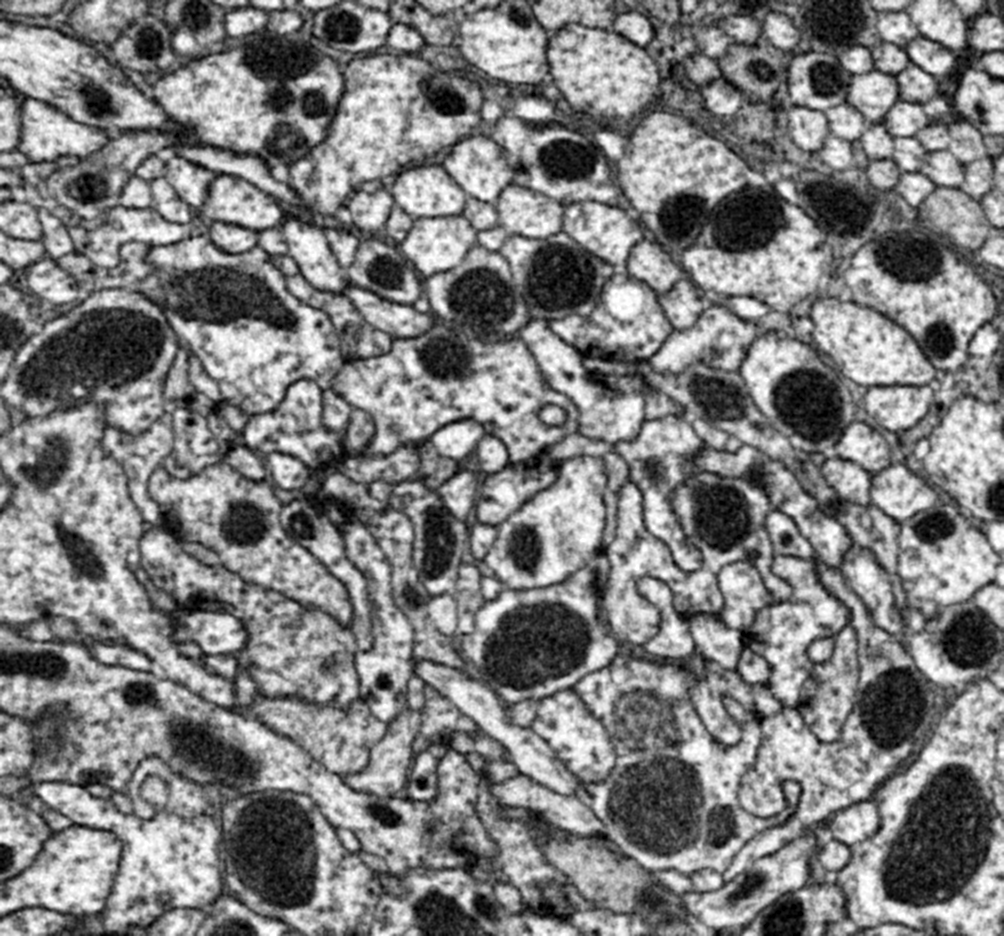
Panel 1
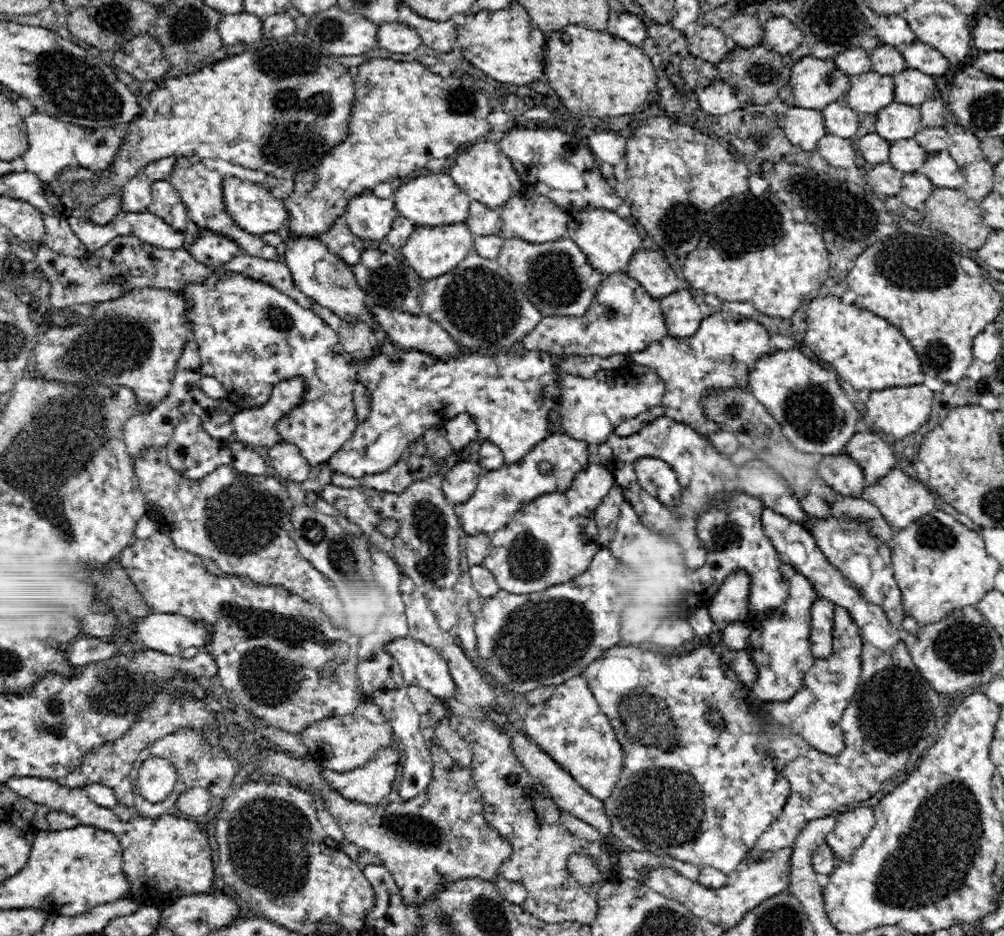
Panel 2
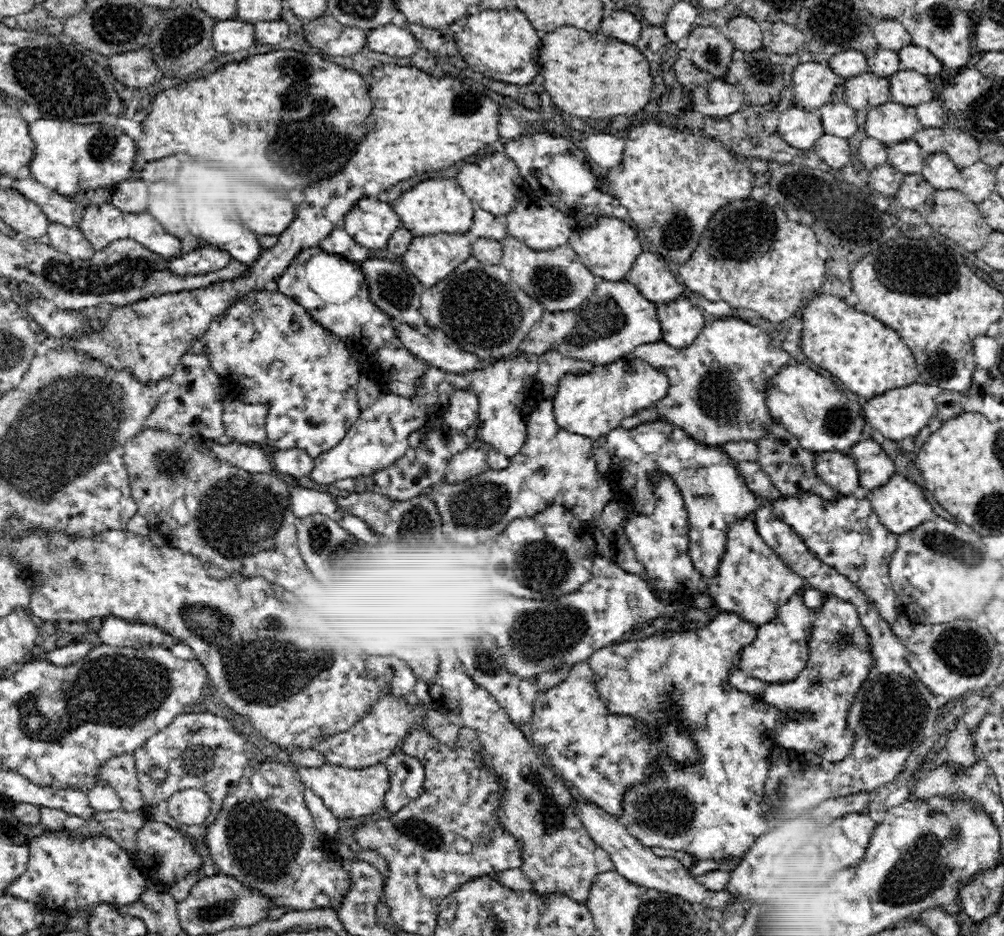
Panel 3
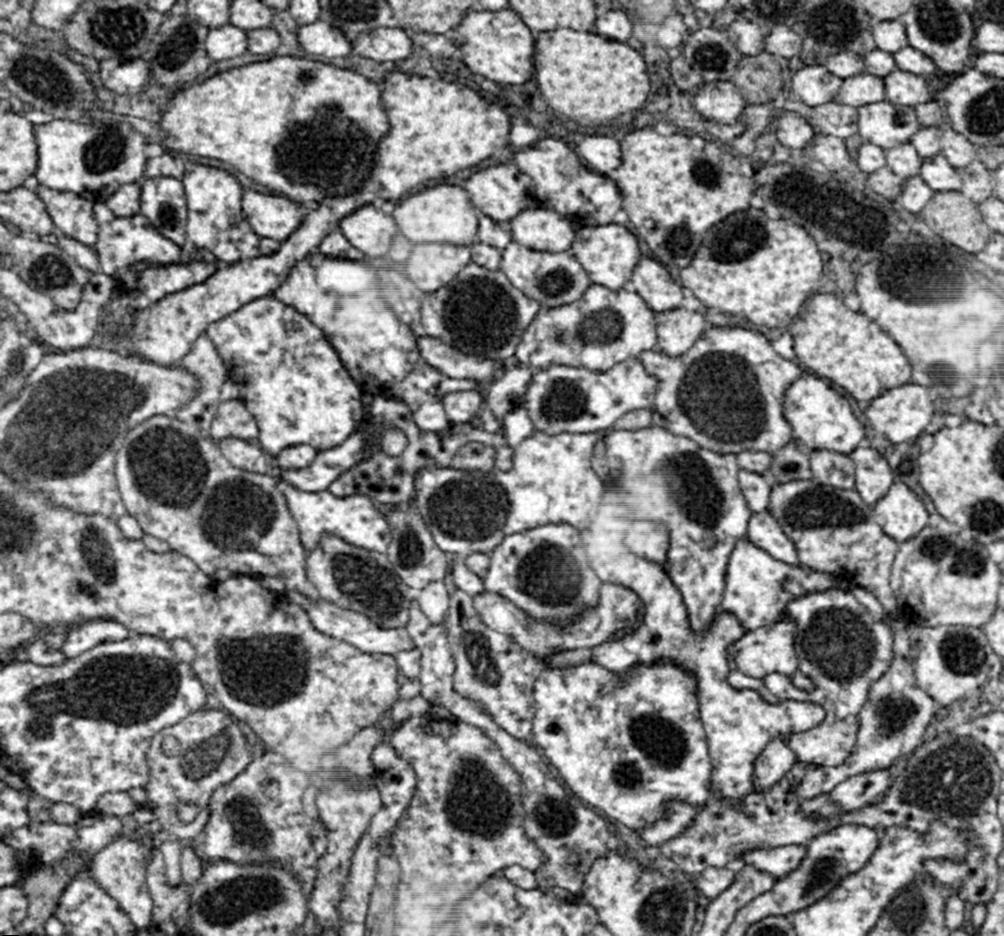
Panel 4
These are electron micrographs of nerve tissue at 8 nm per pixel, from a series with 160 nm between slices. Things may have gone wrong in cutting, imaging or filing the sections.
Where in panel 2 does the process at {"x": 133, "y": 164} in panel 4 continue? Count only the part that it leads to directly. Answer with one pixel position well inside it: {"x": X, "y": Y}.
{"x": 55, "y": 146}

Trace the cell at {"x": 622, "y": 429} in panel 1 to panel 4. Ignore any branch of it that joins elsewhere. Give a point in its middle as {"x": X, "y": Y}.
{"x": 573, "y": 400}

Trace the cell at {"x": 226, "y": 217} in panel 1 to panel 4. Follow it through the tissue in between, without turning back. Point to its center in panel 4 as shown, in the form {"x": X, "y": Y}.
{"x": 273, "y": 217}

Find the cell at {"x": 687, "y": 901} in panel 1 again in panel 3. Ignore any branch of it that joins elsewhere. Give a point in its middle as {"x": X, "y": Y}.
{"x": 642, "y": 866}

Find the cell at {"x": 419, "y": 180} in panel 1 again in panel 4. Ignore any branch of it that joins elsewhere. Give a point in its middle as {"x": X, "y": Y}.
{"x": 444, "y": 214}

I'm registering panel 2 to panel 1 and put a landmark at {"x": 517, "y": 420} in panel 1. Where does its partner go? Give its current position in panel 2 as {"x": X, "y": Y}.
{"x": 517, "y": 420}

